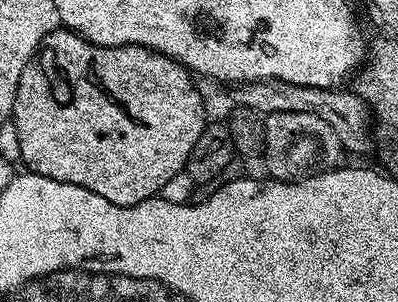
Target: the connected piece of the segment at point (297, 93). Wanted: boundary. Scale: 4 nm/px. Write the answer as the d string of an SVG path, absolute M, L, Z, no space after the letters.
M270 78L268 82L251 82L242 90L245 91L240 101L262 116L275 112L307 112L307 116L319 116L319 120L324 120L337 133L337 139L348 153L350 150L353 154L361 154L373 142L369 135L371 111L356 93L344 94L341 88L327 86L287 84L278 78Z

